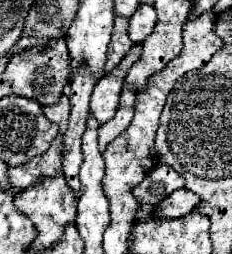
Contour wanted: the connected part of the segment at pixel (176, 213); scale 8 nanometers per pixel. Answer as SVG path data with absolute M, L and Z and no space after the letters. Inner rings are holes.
M179 189L179 191L173 191L173 195L169 195L167 199L163 199L155 213L159 217L183 217L187 213L191 213L197 205L201 203L201 199L197 195L193 195L189 189Z

